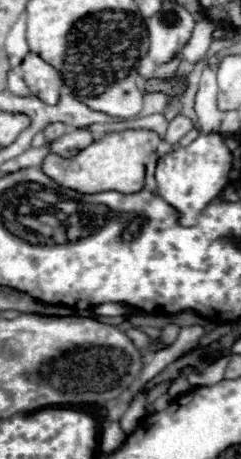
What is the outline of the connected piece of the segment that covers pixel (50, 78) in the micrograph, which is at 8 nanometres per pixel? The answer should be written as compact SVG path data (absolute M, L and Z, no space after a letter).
M29 53L21 61L19 69L23 73L23 81L27 83L29 91L35 97L39 97L43 103L49 103L49 105L57 103L63 87L63 79L49 63L45 63L39 55Z

